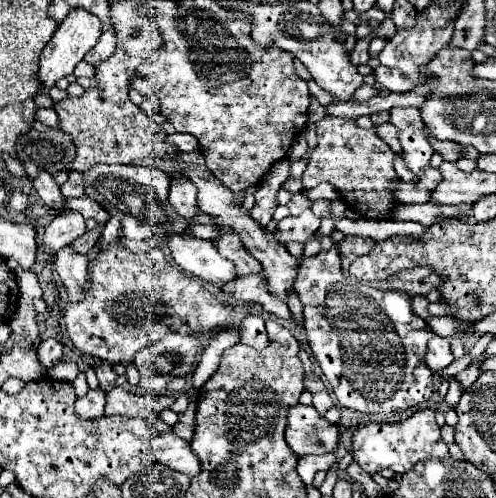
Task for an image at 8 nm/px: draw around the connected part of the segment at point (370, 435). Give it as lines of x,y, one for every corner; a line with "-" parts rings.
418,410
414,416
400,424
364,424
354,432
354,458
364,462
368,474
376,474
382,468
394,472
408,472
416,462
426,458
448,458
448,446
440,438
440,426
434,420
434,410

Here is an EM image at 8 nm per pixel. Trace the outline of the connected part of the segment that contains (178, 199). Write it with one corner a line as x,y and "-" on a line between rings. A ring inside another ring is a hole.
174,178
170,186
170,196
168,202
174,206
174,210
188,222
194,224
194,218
198,214
198,204
196,204
196,186
190,180
184,178

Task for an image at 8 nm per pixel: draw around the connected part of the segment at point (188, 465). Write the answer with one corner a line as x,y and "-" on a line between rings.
172,432
158,434
150,442
150,448
152,448
156,462
160,462
176,472
182,472
190,478
194,478
200,472
198,456
190,450
190,444

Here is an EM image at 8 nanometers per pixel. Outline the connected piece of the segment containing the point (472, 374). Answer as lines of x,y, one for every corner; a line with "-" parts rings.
472,364
472,366
468,366
466,370
458,372
458,374
456,374
456,380
462,384
462,390
468,390
468,388
476,382
478,376
480,376
480,364

